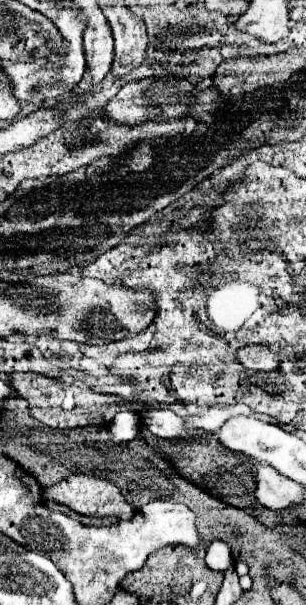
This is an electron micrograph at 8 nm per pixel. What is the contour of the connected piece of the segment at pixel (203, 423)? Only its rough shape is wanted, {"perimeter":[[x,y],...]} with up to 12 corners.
{"perimeter":[[243,403],[207,407],[189,419],[189,429],[217,431],[229,417],[255,415],[277,423],[269,415],[253,413]]}

